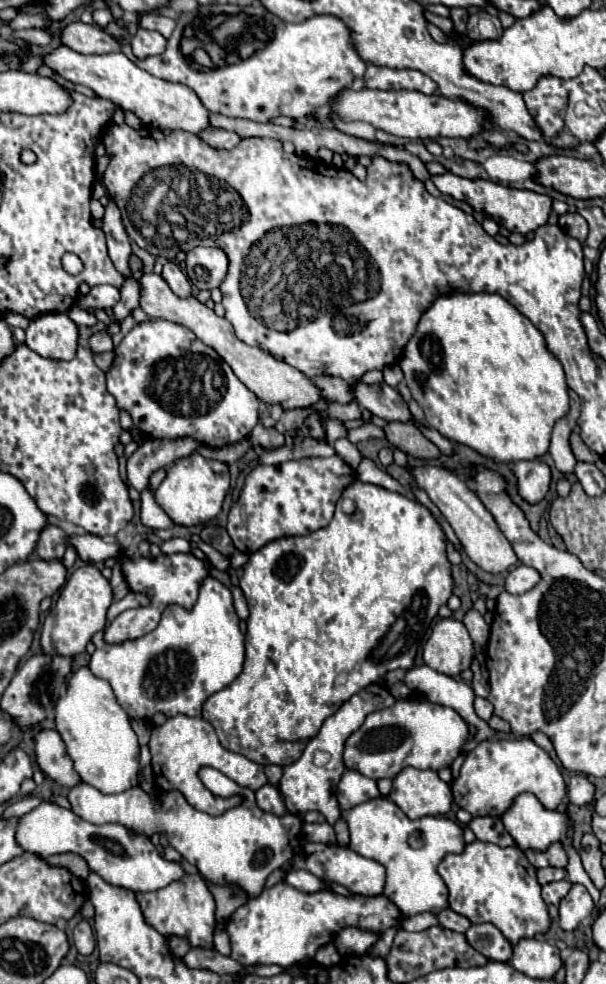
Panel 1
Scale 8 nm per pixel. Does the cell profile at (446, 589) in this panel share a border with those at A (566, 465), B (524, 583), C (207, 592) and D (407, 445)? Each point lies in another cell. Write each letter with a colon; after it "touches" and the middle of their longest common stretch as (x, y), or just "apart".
A: apart
B: apart
C: touches (232, 680)
D: apart

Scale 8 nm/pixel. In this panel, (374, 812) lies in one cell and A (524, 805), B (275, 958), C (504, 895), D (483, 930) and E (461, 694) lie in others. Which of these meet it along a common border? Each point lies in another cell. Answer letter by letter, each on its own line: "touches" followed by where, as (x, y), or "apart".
A: apart
B: touches (393, 903)
C: touches (441, 876)
D: apart
E: apart

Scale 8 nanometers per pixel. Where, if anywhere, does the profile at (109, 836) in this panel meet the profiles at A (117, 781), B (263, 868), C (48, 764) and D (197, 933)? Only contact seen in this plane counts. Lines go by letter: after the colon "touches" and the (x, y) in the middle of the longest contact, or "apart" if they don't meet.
A: apart
B: touches (108, 822)
C: apart
D: touches (161, 888)

